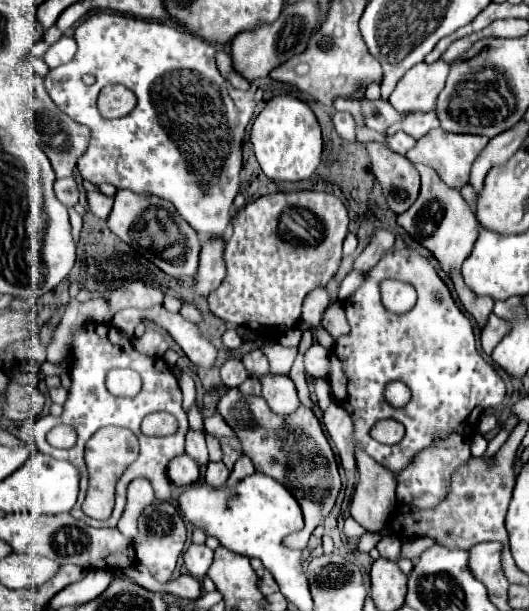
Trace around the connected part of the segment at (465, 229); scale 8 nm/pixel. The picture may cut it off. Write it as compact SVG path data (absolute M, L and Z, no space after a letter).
M415 165L415 169L421 175L421 193L415 205L411 205L405 213L397 215L397 223L427 251L433 253L433 257L439 261L441 269L451 275L451 271L459 271L463 261L473 251L473 245L479 235L479 223L475 219L475 213L469 209L469 205L463 201L461 193L447 187L439 175L425 165Z

